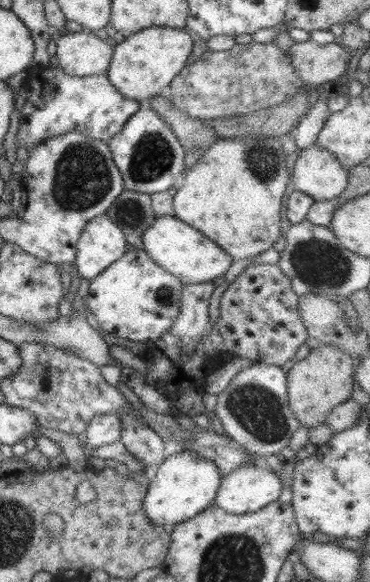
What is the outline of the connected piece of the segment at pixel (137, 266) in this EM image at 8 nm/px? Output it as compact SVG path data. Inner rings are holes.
M128 249L128 251L117 259L109 268L106 268L97 277L90 280L89 295L87 295L87 306L95 315L100 329L109 331L115 337L129 339L129 341L142 341L159 339L165 332L169 331L179 315L181 308L181 280L161 268L159 264L142 249Z

